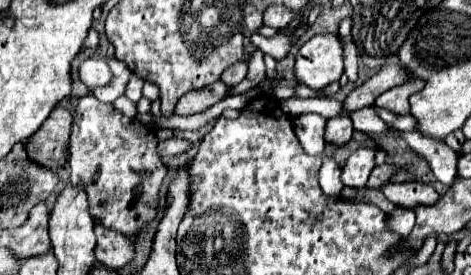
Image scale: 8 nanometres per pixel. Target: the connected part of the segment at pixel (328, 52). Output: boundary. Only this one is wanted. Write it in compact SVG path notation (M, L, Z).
M321 33L309 39L295 57L295 77L299 83L321 91L343 75L343 41L339 35Z

